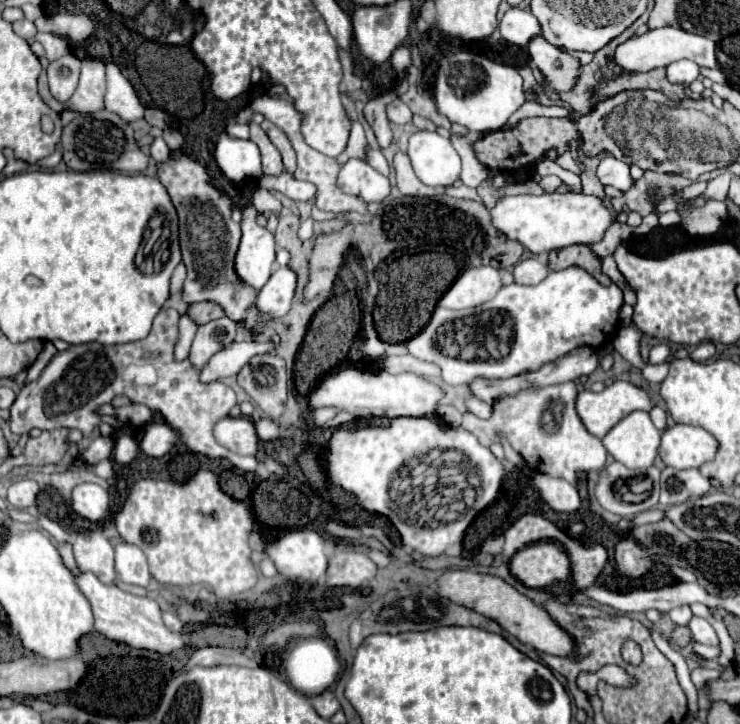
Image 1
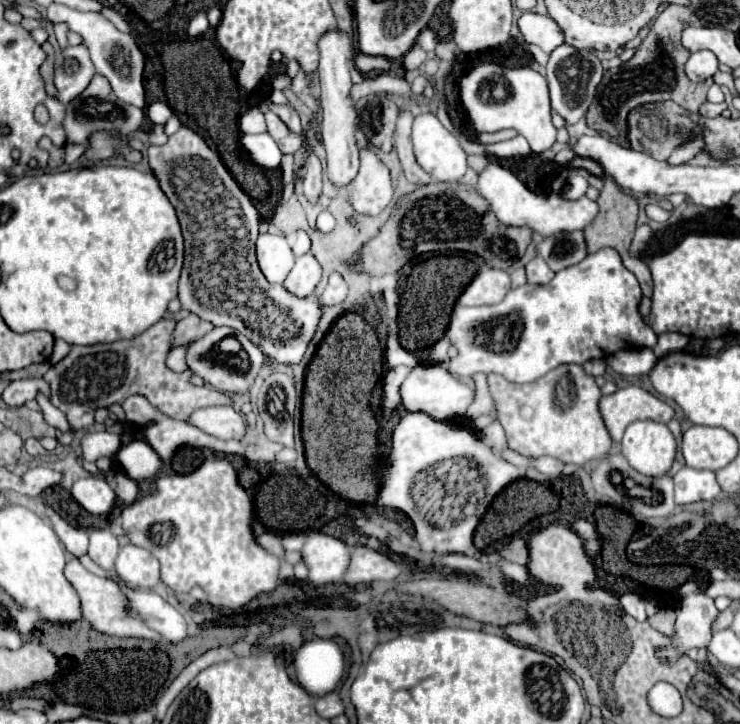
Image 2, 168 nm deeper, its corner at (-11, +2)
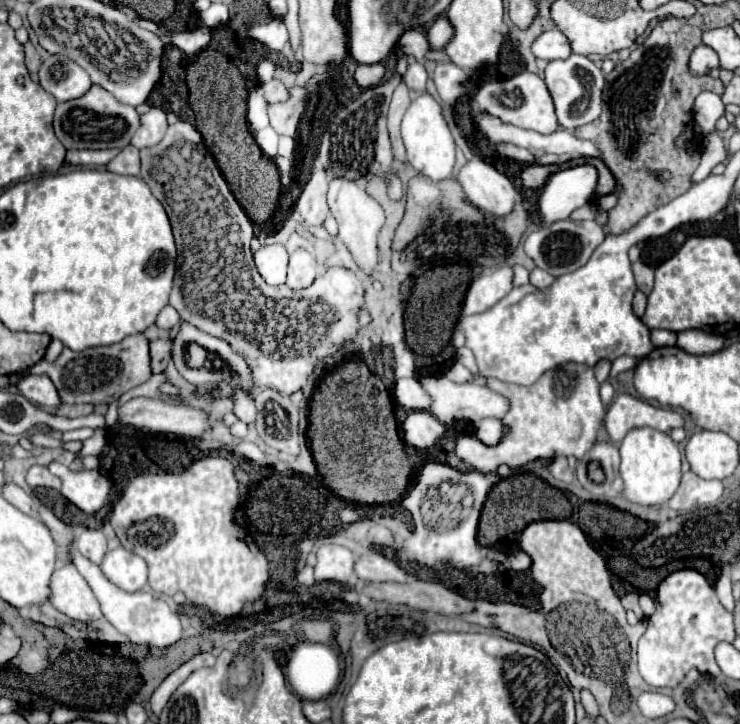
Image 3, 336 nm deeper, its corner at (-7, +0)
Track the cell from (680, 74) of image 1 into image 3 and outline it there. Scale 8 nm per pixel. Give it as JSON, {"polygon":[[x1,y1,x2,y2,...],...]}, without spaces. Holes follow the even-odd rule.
{"polygon":[[699,45,699,47,693,51,691,61,689,61,691,73,695,73,695,75,705,75,705,73,709,73,709,69,713,69,713,67,719,67,719,57,717,57,717,53,715,53,711,47,707,47,707,45]]}

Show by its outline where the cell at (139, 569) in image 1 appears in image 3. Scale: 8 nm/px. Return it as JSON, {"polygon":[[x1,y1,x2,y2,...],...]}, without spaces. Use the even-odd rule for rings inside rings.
{"polygon":[[123,547,105,553,101,561,101,571,111,583,119,585,119,589,129,593,141,591,147,585,145,561,131,551,125,551]]}

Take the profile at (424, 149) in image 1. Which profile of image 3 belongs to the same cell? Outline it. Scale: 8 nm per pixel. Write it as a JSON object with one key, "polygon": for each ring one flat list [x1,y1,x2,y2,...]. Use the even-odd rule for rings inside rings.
{"polygon":[[419,95,407,109,403,123,401,123,401,137,407,149,407,161,413,165,413,169,421,175,427,175,433,181,449,179,455,167,455,141,453,135,445,123,441,105,429,95]]}

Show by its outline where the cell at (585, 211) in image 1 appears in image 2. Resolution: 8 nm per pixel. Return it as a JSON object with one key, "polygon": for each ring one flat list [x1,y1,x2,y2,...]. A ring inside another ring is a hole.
{"polygon":[[497,163,487,165,487,169,479,175,477,191,489,201,495,217,503,225,511,227,531,227,531,231,539,233,541,237,557,235,559,231,583,231,587,225,593,223,595,215,599,213,599,205,589,197,581,199,563,199,559,195,537,195,525,187,509,169,503,169]]}

